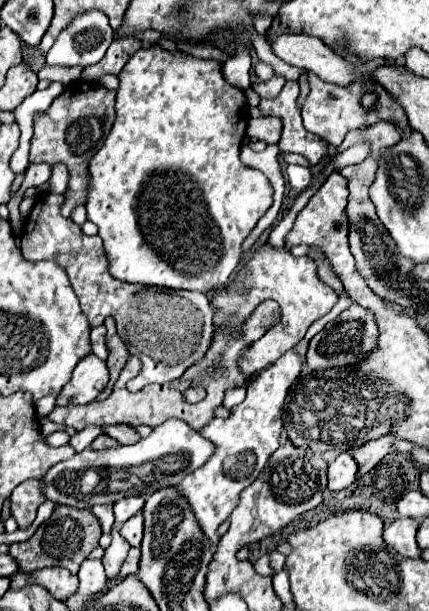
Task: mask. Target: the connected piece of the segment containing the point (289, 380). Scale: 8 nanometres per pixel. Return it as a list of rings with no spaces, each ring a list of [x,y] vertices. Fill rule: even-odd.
[[[292,347],[276,363],[252,377],[252,381],[246,387],[246,399],[238,407],[232,407],[228,419],[216,417],[210,425],[206,425],[200,431],[202,435],[206,435],[206,439],[210,439],[216,445],[216,453],[214,457],[210,457],[206,465],[186,475],[176,487],[190,501],[190,507],[194,509],[194,515],[198,517],[202,531],[210,537],[214,547],[218,543],[216,527],[232,513],[232,509],[240,501],[240,493],[258,477],[270,455],[278,449],[278,437],[284,429],[284,403],[290,393],[290,387],[298,381],[302,373],[302,365],[304,357],[296,351],[296,347]]]

